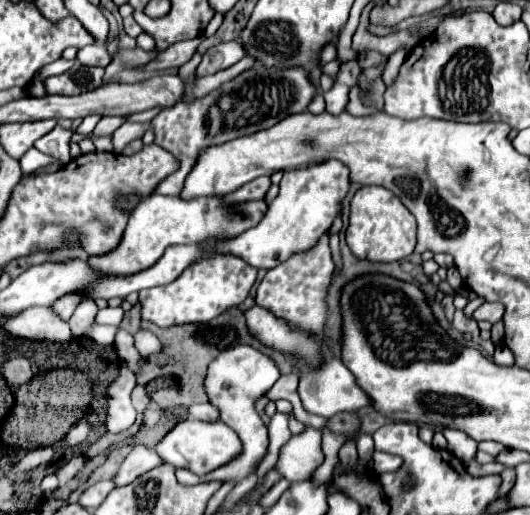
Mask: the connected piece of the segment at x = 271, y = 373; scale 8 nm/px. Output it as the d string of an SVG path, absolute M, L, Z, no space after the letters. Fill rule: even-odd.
M237 346L231 350L221 352L209 366L203 378L203 388L207 392L209 402L219 410L219 420L223 424L227 424L231 430L235 430L235 434L239 436L243 450L241 454L235 456L235 460L215 468L213 472L205 474L205 476L195 476L189 470L177 470L177 480L181 484L193 486L199 482L209 482L209 480L241 480L245 478L253 464L259 462L267 450L269 444L269 436L267 436L267 426L263 424L261 416L255 410L255 400L261 398L263 394L269 392L269 388L277 382L279 378L279 368L275 366L275 362L265 356L263 352L255 350L253 346Z

